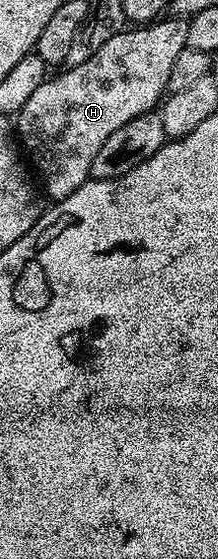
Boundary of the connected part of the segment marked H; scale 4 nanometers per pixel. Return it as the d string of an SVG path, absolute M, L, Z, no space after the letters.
M159 19L153 23L143 24L141 27L130 27L125 31L117 33L116 35L112 35L112 39L108 39L108 43L104 43L104 47L100 47L100 51L96 51L96 55L92 55L92 59L88 59L84 63L80 63L79 65L72 65L66 68L63 68L61 71L63 73L58 73L55 75L47 76L46 81L44 83L40 83L40 88L28 98L28 103L24 103L24 107L16 114L16 133L20 138L20 145L23 150L26 149L30 152L30 161L29 164L32 166L34 164L34 169L38 172L38 177L42 180L42 185L46 188L46 193L50 196L50 199L54 201L63 201L68 195L72 195L72 191L76 191L85 181L91 180L90 172L92 171L92 159L96 159L96 155L100 152L100 147L104 147L104 143L108 140L108 135L114 134L115 131L118 130L119 127L124 127L124 123L130 122L132 119L136 119L136 115L144 115L145 113L153 113L155 110L159 108L160 102L167 96L168 90L166 88L166 84L168 83L168 75L172 75L172 63L176 59L176 55L180 55L180 51L184 51L187 49L186 40L188 39L188 27L186 26L186 21L182 19Z

